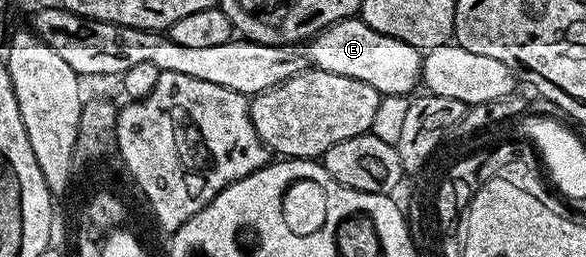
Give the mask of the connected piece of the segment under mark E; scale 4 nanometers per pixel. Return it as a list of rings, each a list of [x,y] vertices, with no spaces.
[[[360,17],[344,18],[342,22],[336,22],[328,26],[326,30],[320,30],[314,38],[310,38],[304,47],[303,53],[310,67],[323,72],[335,72],[339,76],[351,76],[351,80],[363,80],[363,84],[371,84],[382,94],[412,95],[413,89],[421,82],[422,51],[417,50],[411,44],[407,44],[398,38],[387,36],[383,32],[375,32]]]

